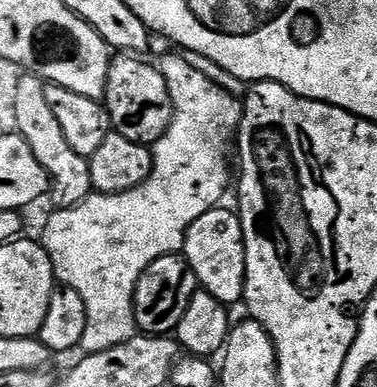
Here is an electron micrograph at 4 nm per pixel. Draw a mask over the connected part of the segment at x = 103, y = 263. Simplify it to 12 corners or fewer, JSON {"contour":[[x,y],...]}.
{"contour":[[179,53],[138,188],[53,209],[84,354],[137,337],[134,292],[228,190],[243,101]]}

